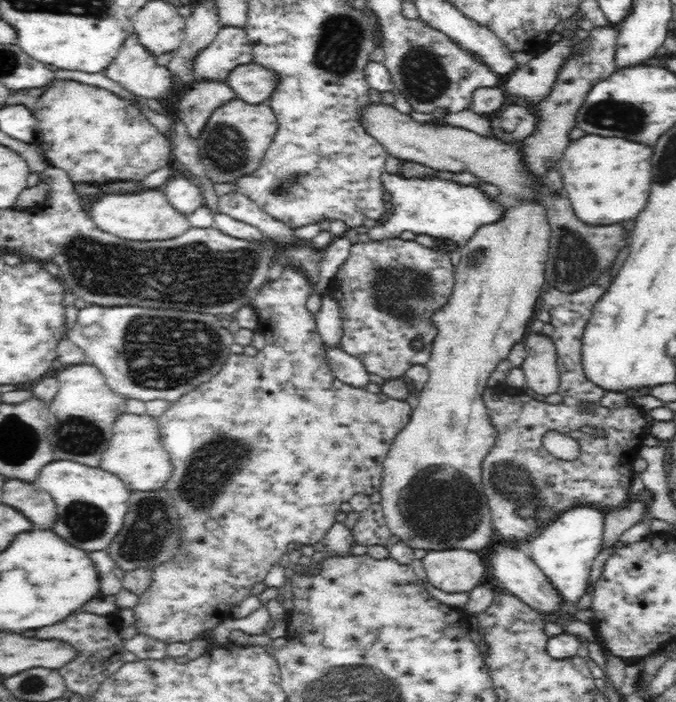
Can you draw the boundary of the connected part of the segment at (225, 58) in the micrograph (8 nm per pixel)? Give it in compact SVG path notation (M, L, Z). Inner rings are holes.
M222 26L210 44L194 56L194 80L226 82L228 73L237 66L252 62L251 42L245 29Z

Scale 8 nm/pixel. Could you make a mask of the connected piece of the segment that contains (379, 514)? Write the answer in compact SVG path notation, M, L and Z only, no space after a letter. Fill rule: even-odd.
M370 503L366 510L359 512L359 518L351 533L354 544L364 544L367 547L386 546L392 534L385 525L381 503Z

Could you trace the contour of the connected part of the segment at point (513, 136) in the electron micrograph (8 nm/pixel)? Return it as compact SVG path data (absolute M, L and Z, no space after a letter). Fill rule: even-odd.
M508 104L508 108L503 108L493 115L490 123L495 135L490 138L516 145L514 141L524 140L535 134L539 120L533 114L530 114L528 110L518 107L514 108L512 104ZM504 122L510 122L510 126L514 127L512 132L505 132L502 129Z

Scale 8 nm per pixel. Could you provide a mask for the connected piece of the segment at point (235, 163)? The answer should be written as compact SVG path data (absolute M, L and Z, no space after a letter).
M233 98L219 107L210 116L195 146L204 163L206 175L213 183L236 183L240 178L259 170L277 132L276 116L267 103L248 105L239 98Z

